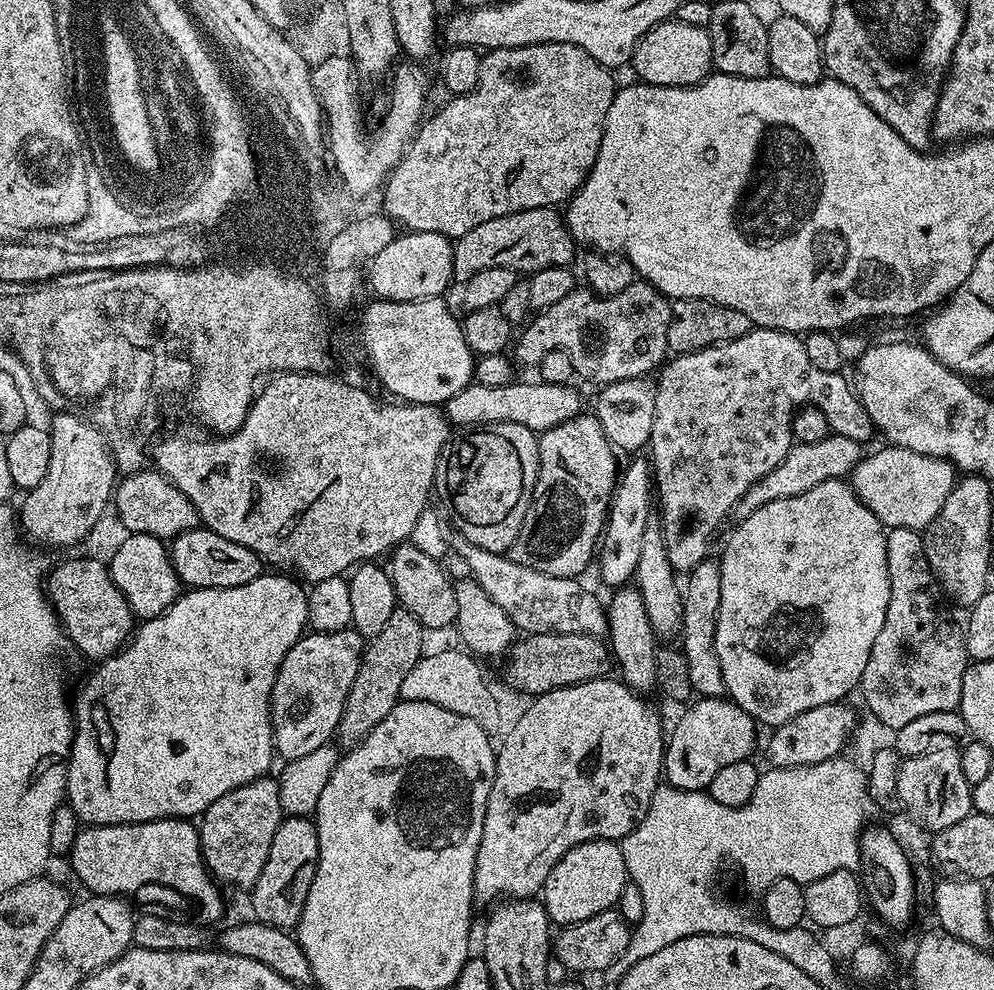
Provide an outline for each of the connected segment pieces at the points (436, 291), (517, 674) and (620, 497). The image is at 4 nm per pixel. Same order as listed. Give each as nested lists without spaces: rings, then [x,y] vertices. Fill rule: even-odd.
[[[405,231],[382,250],[367,265],[366,284],[382,300],[425,300],[431,296],[443,297],[448,283],[453,283],[452,250],[449,237],[437,232]]]
[[[538,633],[517,639],[506,653],[507,660],[504,676],[509,686],[520,692],[539,694],[607,677],[610,648],[603,639],[582,633]]]
[[[632,458],[628,465],[623,465],[622,471],[619,473],[616,481],[616,488],[612,491],[612,503],[608,510],[608,523],[604,525],[604,534],[602,541],[598,546],[598,564],[600,560],[600,576],[606,583],[611,586],[624,586],[629,583],[636,575],[636,567],[638,566],[638,558],[641,557],[641,541],[642,534],[645,533],[646,522],[650,515],[650,504],[653,505],[652,489],[654,479],[651,465],[647,459],[636,460],[640,458]]]

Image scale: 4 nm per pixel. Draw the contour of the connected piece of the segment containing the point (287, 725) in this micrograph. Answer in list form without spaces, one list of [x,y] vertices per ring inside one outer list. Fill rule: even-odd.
[[[346,627],[337,632],[309,631],[282,658],[272,691],[272,746],[281,761],[303,758],[337,735],[361,655],[360,633]]]

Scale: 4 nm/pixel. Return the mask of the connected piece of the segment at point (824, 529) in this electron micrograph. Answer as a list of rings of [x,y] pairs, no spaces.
[[[843,479],[828,480],[814,486],[806,493],[796,497],[779,498],[778,501],[767,502],[754,510],[745,520],[736,524],[728,545],[724,548],[724,556],[719,557],[722,574],[722,598],[718,602],[718,618],[714,630],[714,650],[718,654],[718,666],[722,666],[724,691],[727,699],[736,704],[746,714],[750,714],[757,725],[775,726],[790,722],[790,718],[798,718],[798,714],[806,714],[806,710],[814,710],[814,706],[839,704],[860,687],[862,670],[866,670],[866,662],[870,662],[870,650],[874,650],[874,638],[878,638],[878,630],[882,630],[882,622],[886,622],[886,606],[890,606],[890,578],[886,570],[886,529],[878,518],[856,496],[856,492]]]

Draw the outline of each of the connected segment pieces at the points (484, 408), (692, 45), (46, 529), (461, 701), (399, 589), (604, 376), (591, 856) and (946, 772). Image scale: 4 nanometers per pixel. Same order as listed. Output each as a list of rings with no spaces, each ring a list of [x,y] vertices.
[[[518,380],[506,386],[482,386],[475,382],[467,384],[443,405],[442,411],[449,425],[467,430],[481,424],[517,424],[539,434],[581,415],[580,396],[572,386],[543,382],[531,384],[528,380]]]
[[[679,18],[663,20],[656,24],[647,34],[640,39],[636,48],[634,65],[641,81],[645,84],[657,84],[658,86],[670,86],[671,88],[688,88],[692,84],[701,84],[713,71],[712,51],[710,50],[710,34],[707,28],[695,28]]]
[[[67,410],[61,413],[52,418],[50,467],[46,478],[25,495],[28,497],[20,512],[18,508],[18,524],[36,540],[44,540],[56,548],[68,548],[83,542],[94,524],[109,511],[118,483],[118,469],[108,441],[95,424],[80,414]]]
[[[458,650],[430,652],[422,656],[402,682],[401,699],[442,706],[451,713],[473,719],[488,733],[494,734],[500,726],[500,708],[482,676],[479,661],[471,653]]]
[[[412,542],[393,548],[390,559],[392,564],[387,565],[388,575],[392,578],[397,601],[403,608],[414,614],[414,618],[418,618],[418,622],[425,630],[451,629],[458,614],[458,598],[453,581],[451,579],[448,581],[448,576],[444,573],[442,566],[444,564],[439,559],[424,554]]]
[[[633,282],[626,290],[613,296],[597,296],[595,292],[588,291],[587,287],[576,286],[570,294],[566,294],[566,298],[554,302],[554,306],[537,311],[527,321],[520,341],[519,336],[515,341],[515,359],[520,359],[524,364],[539,366],[550,350],[562,350],[570,354],[573,373],[584,380],[593,380],[596,386],[613,384],[619,380],[644,378],[655,373],[669,355],[666,330],[670,326],[671,313],[672,300],[647,282]]]
[[[591,840],[574,846],[550,870],[542,889],[542,903],[548,911],[548,919],[553,925],[577,924],[602,914],[607,908],[616,908],[624,885],[628,883],[626,862],[622,850],[615,840]]]
[[[937,750],[934,754],[922,754],[918,758],[901,759],[898,770],[898,798],[901,809],[920,828],[925,828],[928,834],[935,834],[954,826],[954,822],[962,822],[962,818],[971,816],[973,785],[966,782],[966,774],[962,774],[962,762],[957,750]]]

